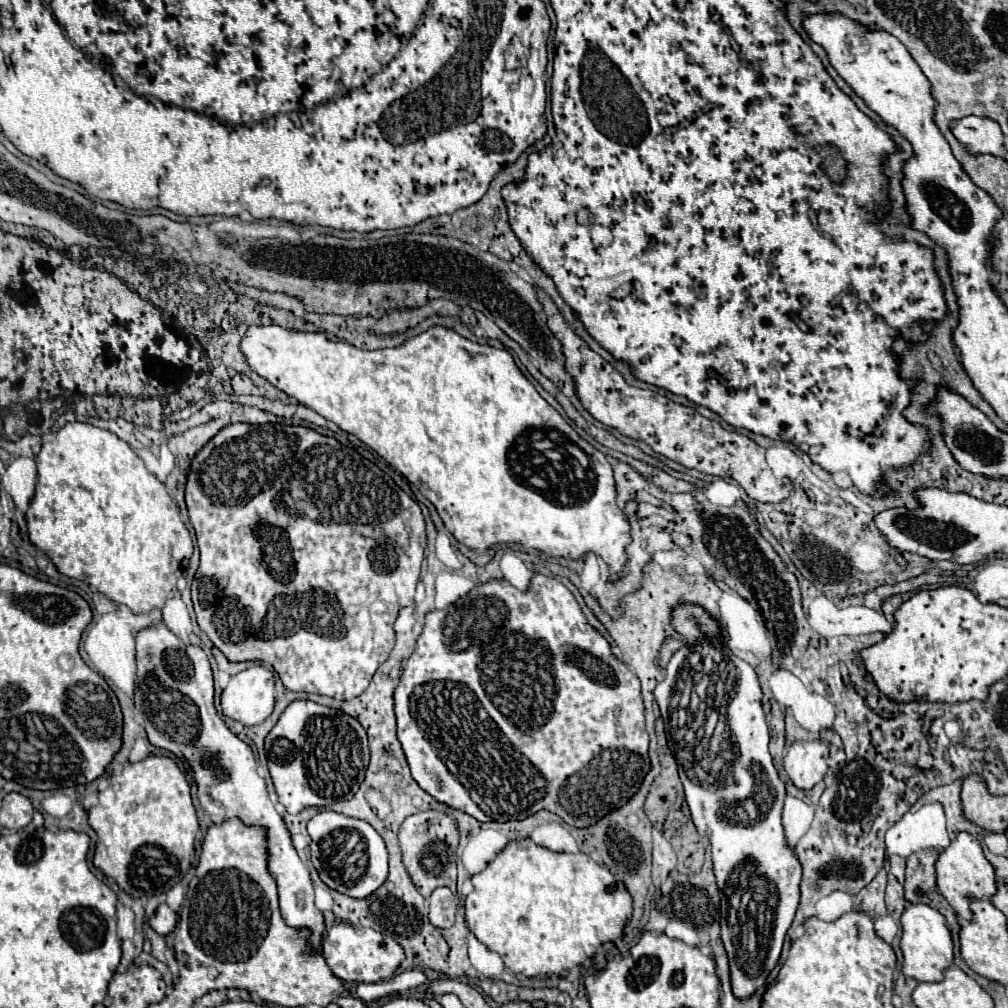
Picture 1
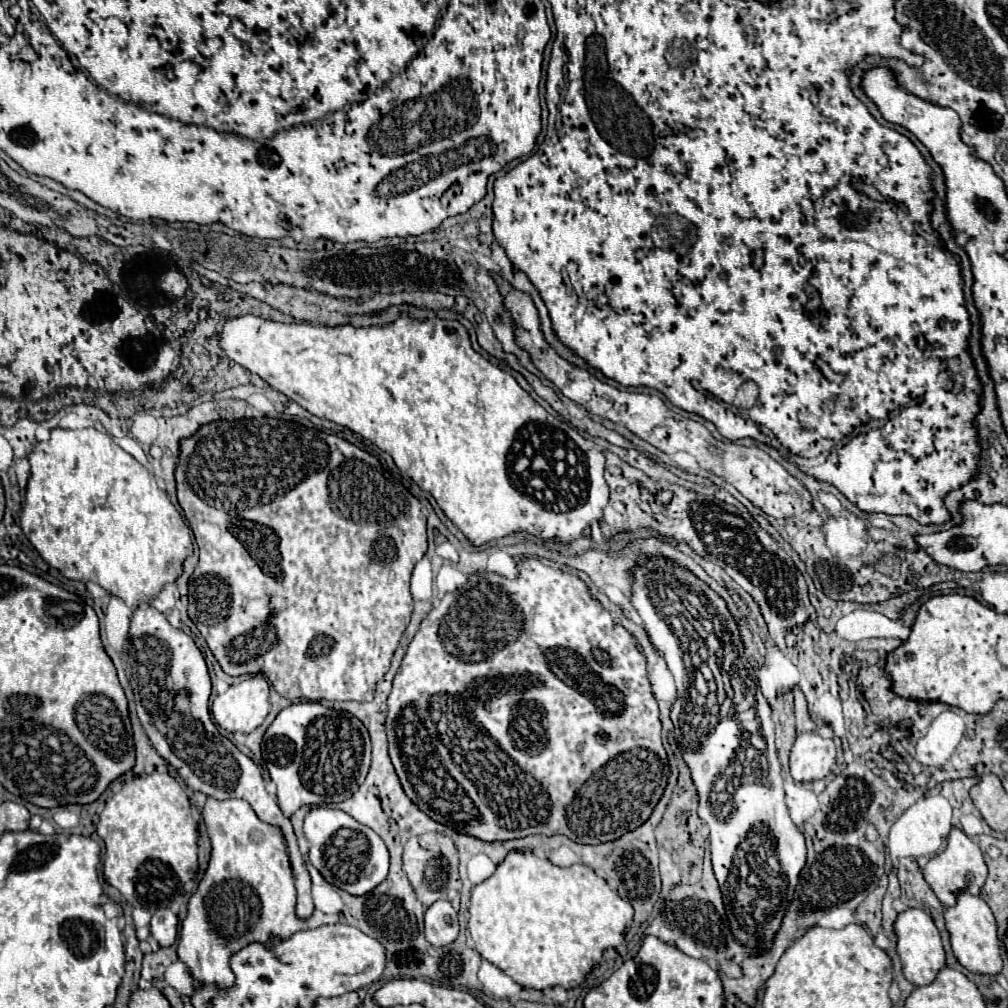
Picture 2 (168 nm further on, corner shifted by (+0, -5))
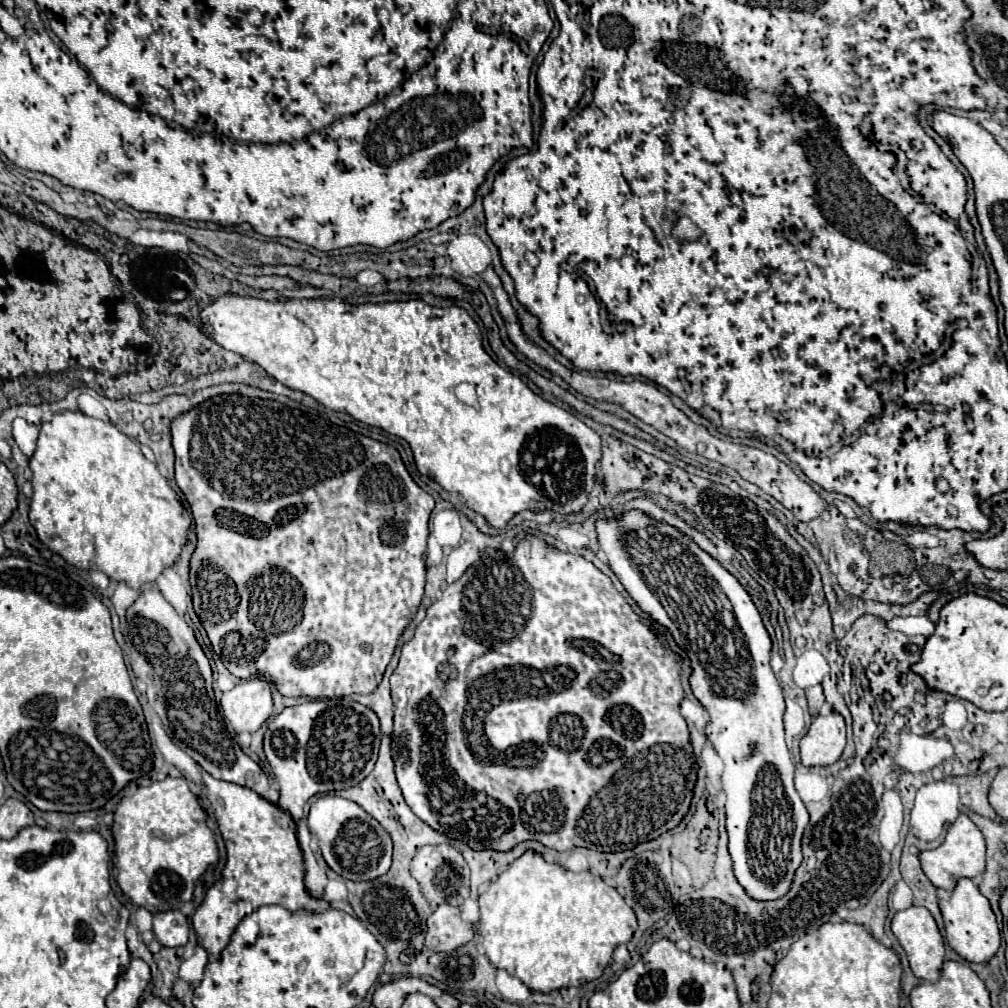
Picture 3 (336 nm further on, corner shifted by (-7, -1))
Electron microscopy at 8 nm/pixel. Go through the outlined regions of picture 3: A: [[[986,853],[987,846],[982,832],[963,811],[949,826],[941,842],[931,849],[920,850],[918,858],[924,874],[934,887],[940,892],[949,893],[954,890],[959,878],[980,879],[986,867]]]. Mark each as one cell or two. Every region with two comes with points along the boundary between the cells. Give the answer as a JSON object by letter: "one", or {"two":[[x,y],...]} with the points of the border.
{"A":"one"}

